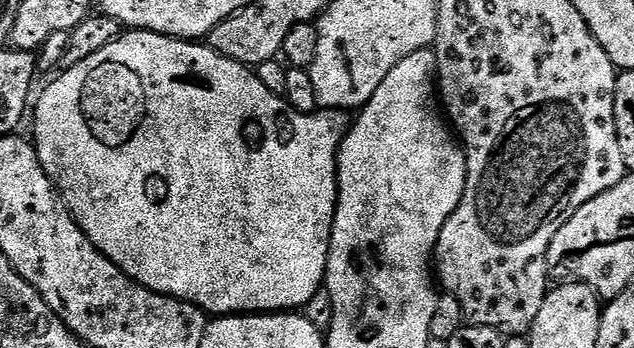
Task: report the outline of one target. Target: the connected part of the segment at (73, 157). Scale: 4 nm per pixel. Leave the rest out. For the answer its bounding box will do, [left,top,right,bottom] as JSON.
[34,31,350,317]

